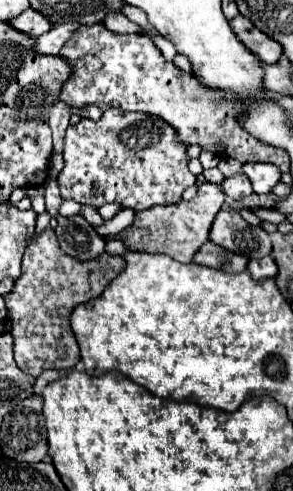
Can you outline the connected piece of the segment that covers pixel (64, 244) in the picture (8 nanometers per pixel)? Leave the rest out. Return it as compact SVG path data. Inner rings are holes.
M80 215L58 217L56 237L62 251L66 251L66 255L78 261L96 259L98 255L104 253L104 239Z

